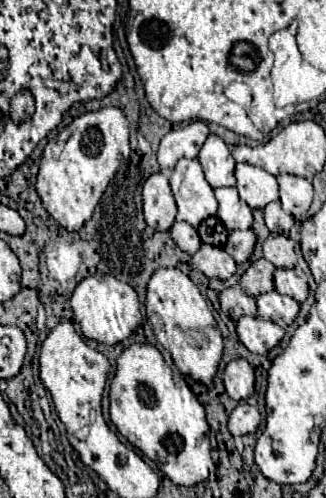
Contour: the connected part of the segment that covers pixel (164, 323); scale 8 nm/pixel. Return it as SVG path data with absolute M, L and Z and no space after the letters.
M177 268L157 270L147 286L147 322L155 332L159 342L169 348L169 354L181 374L191 376L195 382L211 388L213 378L223 356L223 336L217 322L201 296L199 288Z

